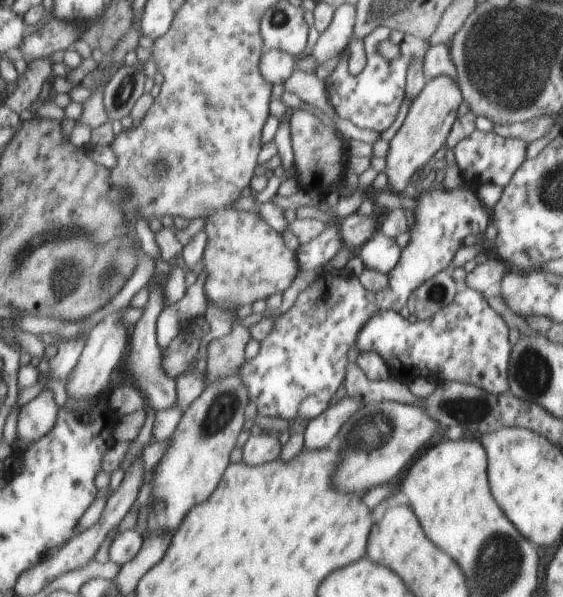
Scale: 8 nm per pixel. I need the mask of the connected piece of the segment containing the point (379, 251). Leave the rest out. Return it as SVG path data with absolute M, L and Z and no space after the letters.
M377 233L359 249L358 257L364 268L387 275L398 264L402 250L395 245L393 238Z

